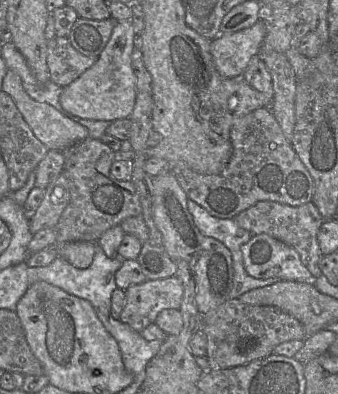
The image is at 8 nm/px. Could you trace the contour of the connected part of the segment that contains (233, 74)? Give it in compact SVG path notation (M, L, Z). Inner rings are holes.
M261 18L249 28L211 40L210 52L218 73L225 78L242 78L251 58L259 55L266 31L266 18Z

